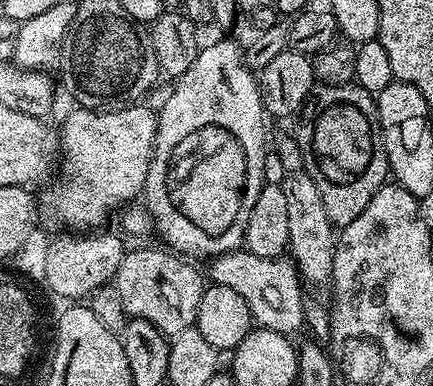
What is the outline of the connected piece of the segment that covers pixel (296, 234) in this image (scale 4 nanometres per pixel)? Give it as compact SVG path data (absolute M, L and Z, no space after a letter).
M290 175L281 184L284 199L288 202L289 256L292 258L303 282L326 285L330 280L330 268L334 262L336 229L324 211L324 199L316 191L316 183L305 175Z

